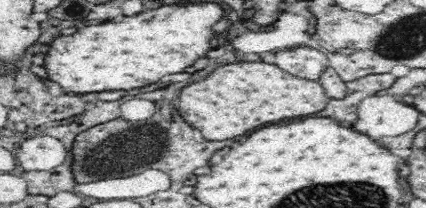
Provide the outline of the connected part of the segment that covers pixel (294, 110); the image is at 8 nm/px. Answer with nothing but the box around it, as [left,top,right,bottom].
[178,62,329,140]

